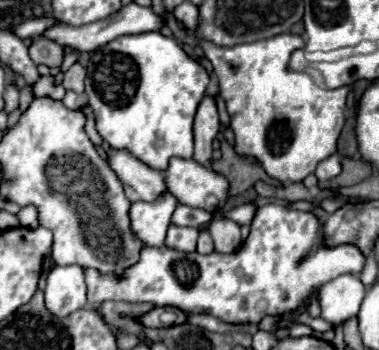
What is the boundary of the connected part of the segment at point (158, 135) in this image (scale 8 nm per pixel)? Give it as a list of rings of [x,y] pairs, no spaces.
[[[160,31],[122,35],[106,43],[98,53],[92,53],[86,71],[86,97],[96,115],[96,131],[110,147],[128,149],[148,167],[160,171],[168,167],[170,157],[192,159],[192,121],[210,77],[206,69],[182,49],[176,37],[166,37]]]

